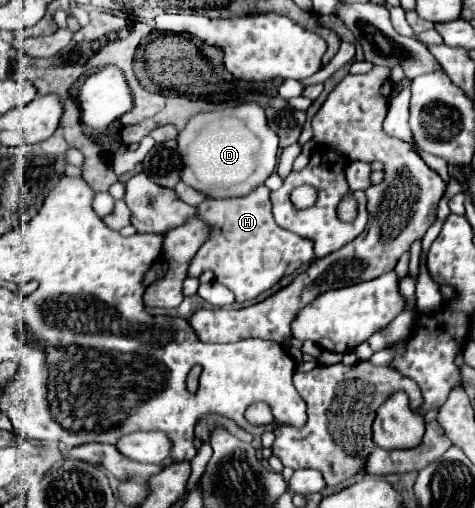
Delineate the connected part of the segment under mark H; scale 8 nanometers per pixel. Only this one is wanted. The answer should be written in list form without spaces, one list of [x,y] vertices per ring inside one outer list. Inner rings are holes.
[[[258,186],[240,198],[206,200],[196,210],[200,220],[210,226],[210,238],[194,256],[188,274],[200,276],[204,270],[212,270],[216,280],[230,288],[240,304],[258,298],[284,276],[314,260],[312,240],[288,232],[274,222],[270,190],[266,186]]]

